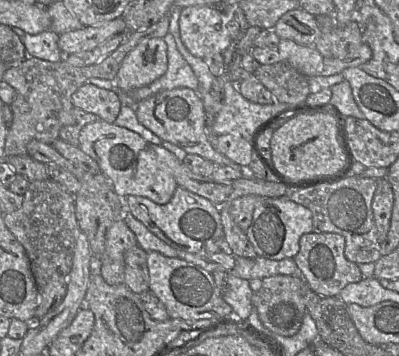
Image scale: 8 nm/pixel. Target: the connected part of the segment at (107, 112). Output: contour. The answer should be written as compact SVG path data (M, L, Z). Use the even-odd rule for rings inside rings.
M91 83L83 84L73 93L72 104L108 123L115 122L122 106L117 91L99 88Z

